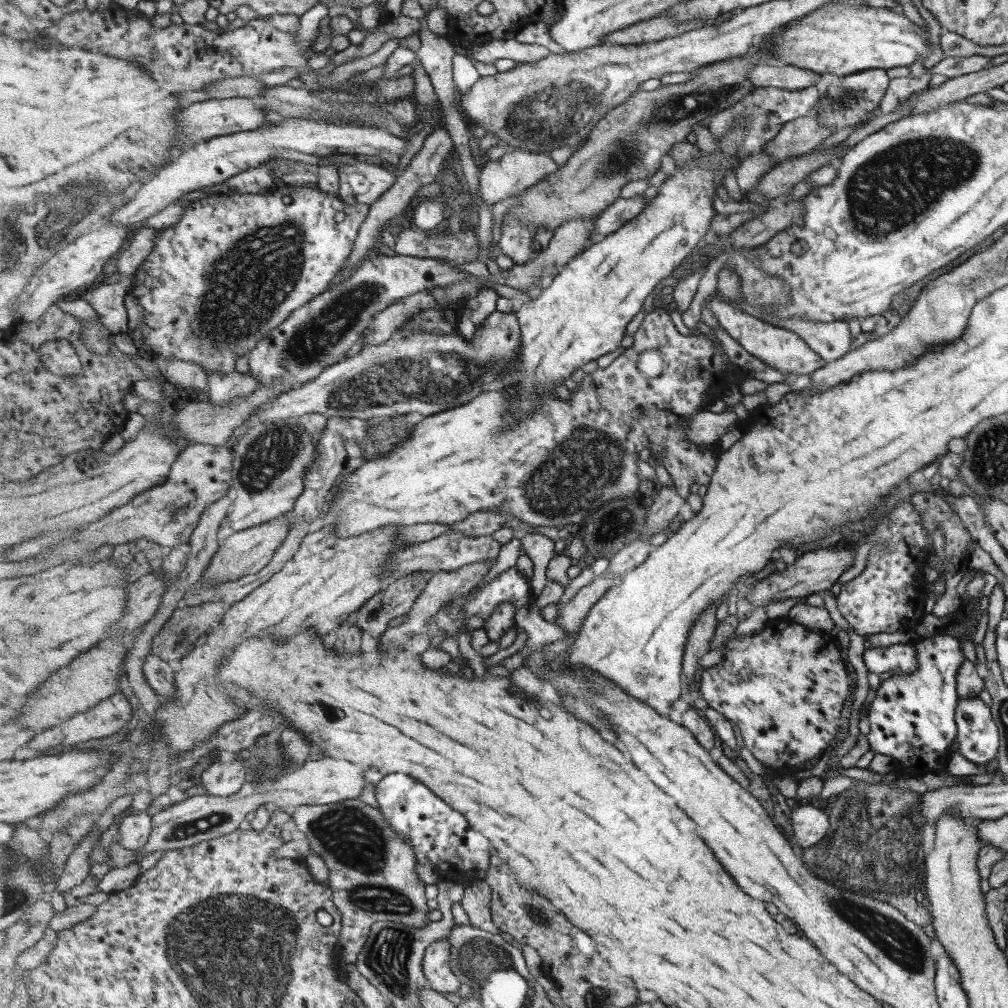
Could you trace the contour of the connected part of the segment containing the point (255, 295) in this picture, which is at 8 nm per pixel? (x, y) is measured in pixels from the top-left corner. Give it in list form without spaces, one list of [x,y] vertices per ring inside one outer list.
[[[275,186],[271,192],[265,194],[215,194],[191,202],[185,209],[183,219],[180,222],[160,229],[153,252],[140,266],[136,273],[135,287],[131,290],[132,296],[144,308],[144,320],[141,323],[144,323],[145,326],[141,331],[147,352],[150,352],[151,356],[160,355],[168,359],[177,358],[195,362],[202,366],[205,372],[232,373],[239,357],[248,358],[248,354],[256,348],[265,335],[273,332],[277,326],[283,325],[293,312],[302,306],[311,304],[316,296],[323,294],[333,286],[333,278],[339,274],[339,270],[343,268],[348,255],[352,253],[362,224],[367,220],[369,214],[369,205],[355,204],[355,206],[349,206],[340,196],[322,191],[319,186]]]

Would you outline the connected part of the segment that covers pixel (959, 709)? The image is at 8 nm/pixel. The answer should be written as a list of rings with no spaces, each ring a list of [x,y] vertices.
[[[978,697],[957,698],[954,710],[958,754],[967,761],[986,766],[997,756],[999,735],[990,707]]]

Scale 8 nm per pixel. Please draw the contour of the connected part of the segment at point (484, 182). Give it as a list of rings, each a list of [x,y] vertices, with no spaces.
[[[536,151],[511,152],[509,156],[503,156],[501,162],[489,162],[484,166],[483,174],[480,176],[481,185],[478,188],[480,198],[487,207],[495,206],[501,200],[507,200],[507,198],[539,184],[543,178],[555,174],[561,167],[555,164],[553,158],[550,158],[547,154],[538,154]]]

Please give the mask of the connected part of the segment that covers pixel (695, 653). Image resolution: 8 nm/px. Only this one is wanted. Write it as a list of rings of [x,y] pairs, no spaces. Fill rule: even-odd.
[[[713,605],[707,613],[703,614],[700,621],[693,626],[692,636],[689,638],[688,649],[685,650],[684,674],[689,684],[694,684],[690,679],[703,670],[699,659],[713,650],[713,642],[717,636],[717,605]]]

